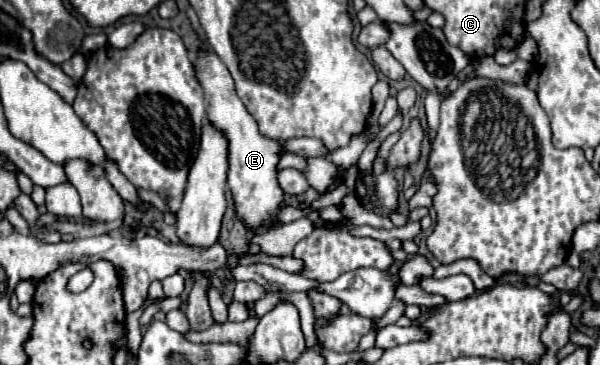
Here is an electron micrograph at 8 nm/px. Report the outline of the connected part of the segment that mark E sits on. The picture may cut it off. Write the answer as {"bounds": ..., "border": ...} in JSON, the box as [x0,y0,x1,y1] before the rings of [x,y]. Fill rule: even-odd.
{"bounds":[194,48,284,228],"border":[[[198,48],[194,60],[194,76],[202,86],[204,98],[208,102],[210,124],[224,134],[228,140],[228,184],[236,200],[236,212],[248,228],[258,228],[270,220],[284,202],[284,192],[276,180],[276,164],[280,160],[276,140],[264,138],[252,114],[246,110],[242,100],[236,96],[234,80],[222,60],[208,48]]]}

